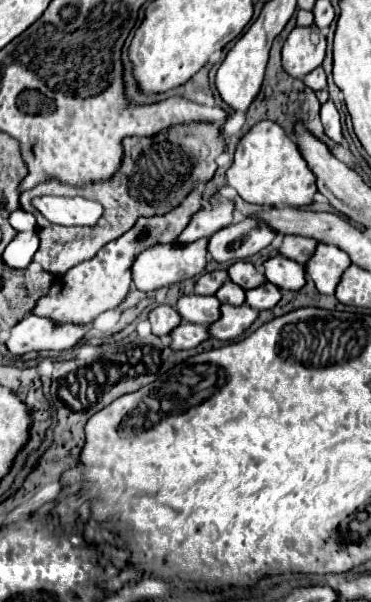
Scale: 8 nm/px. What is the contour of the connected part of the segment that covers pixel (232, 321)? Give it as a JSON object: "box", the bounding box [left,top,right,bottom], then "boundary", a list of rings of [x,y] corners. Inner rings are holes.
{"box":[208,305,258,341],"boundary":[[[222,305],[220,319],[208,327],[210,337],[220,339],[220,341],[238,339],[254,323],[256,317],[258,317],[258,311],[248,305],[240,305],[240,307]]]}

